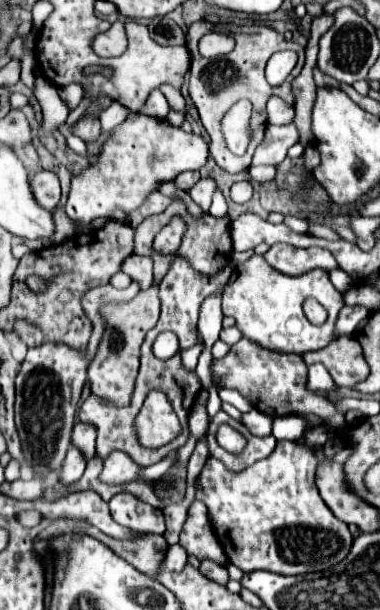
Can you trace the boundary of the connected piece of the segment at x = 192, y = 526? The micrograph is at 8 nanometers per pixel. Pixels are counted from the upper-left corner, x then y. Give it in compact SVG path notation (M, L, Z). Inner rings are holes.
M197 500L191 504L189 518L187 518L183 532L181 532L181 546L189 554L195 554L199 560L211 558L219 564L227 564L227 556L225 556L219 540L207 528L205 512L207 512L205 504L201 504Z

